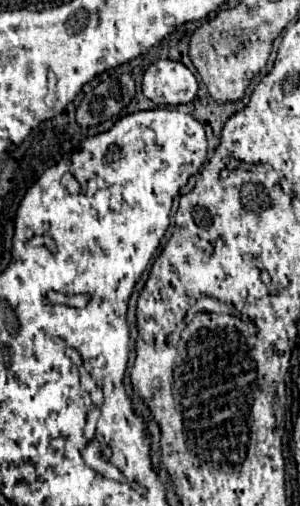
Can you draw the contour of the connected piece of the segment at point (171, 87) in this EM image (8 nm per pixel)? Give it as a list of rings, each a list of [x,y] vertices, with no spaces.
[[[158,60],[146,68],[142,78],[142,92],[154,104],[188,104],[198,94],[198,80],[182,62]]]

